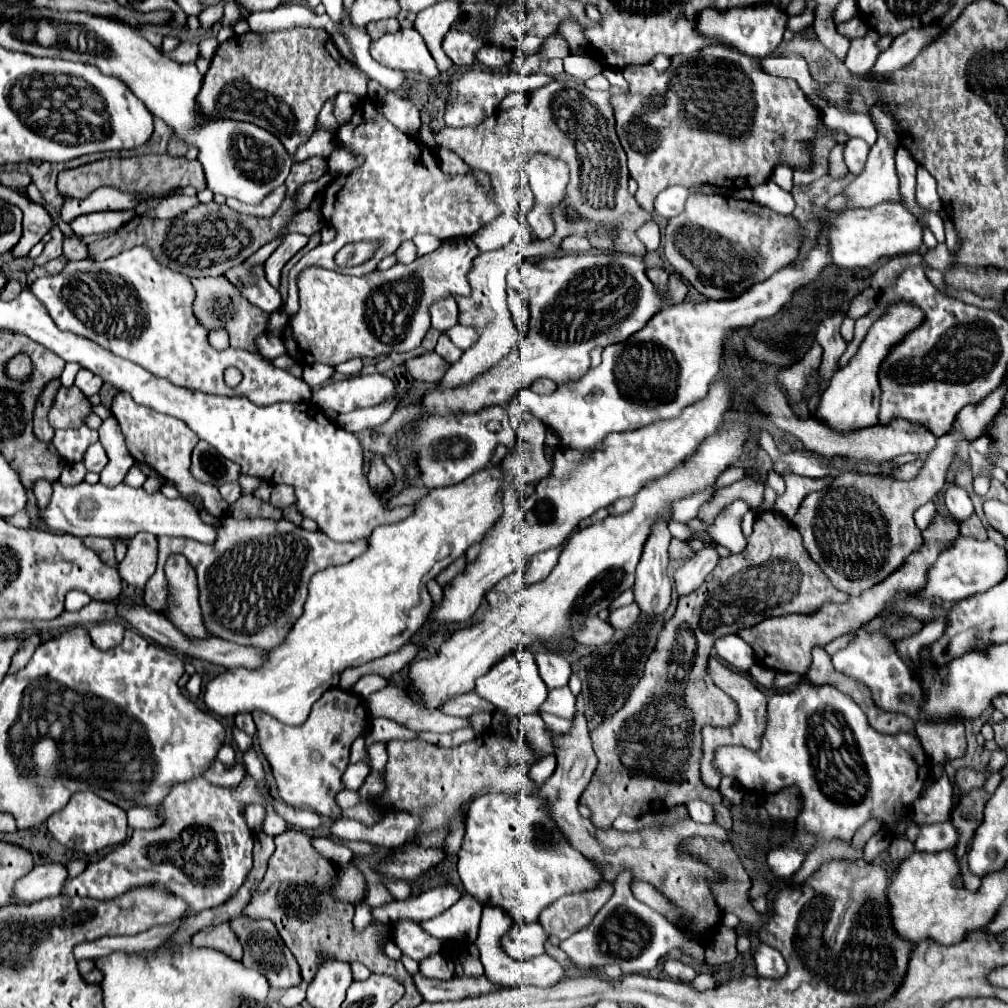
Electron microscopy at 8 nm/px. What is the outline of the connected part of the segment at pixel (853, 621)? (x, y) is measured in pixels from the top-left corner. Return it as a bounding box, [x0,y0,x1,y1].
[740,515,958,675]

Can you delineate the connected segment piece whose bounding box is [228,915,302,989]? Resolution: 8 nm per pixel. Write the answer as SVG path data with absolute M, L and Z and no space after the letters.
M238 915L238 917L230 919L228 923L230 923L232 931L236 933L238 941L244 947L244 957L242 957L244 967L260 971L268 979L272 989L288 989L288 987L298 985L302 981L298 963L292 957L290 949L286 945L282 947L282 939L280 939L280 935L278 935L272 921L268 921L268 919L250 919L246 915Z

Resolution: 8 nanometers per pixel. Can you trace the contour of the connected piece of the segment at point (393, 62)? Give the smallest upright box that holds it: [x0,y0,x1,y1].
[370,31,440,79]

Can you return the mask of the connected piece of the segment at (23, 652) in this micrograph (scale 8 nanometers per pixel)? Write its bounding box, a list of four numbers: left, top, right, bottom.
[8,633,42,674]

